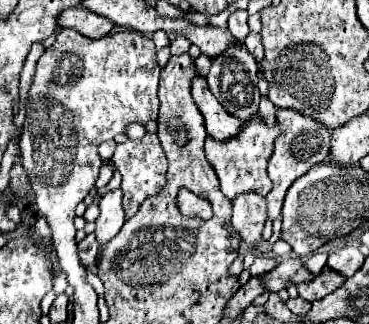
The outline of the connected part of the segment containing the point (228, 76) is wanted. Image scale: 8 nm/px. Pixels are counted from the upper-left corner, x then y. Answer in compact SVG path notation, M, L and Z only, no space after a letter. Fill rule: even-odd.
M234 43L232 47L228 47L228 51L224 51L222 55L212 59L212 67L208 71L208 87L214 93L214 97L220 101L220 105L234 117L238 119L248 119L258 111L258 101L260 101L260 93L258 93L258 77L256 77L258 65L254 61L254 57L248 53L248 49L240 43Z

